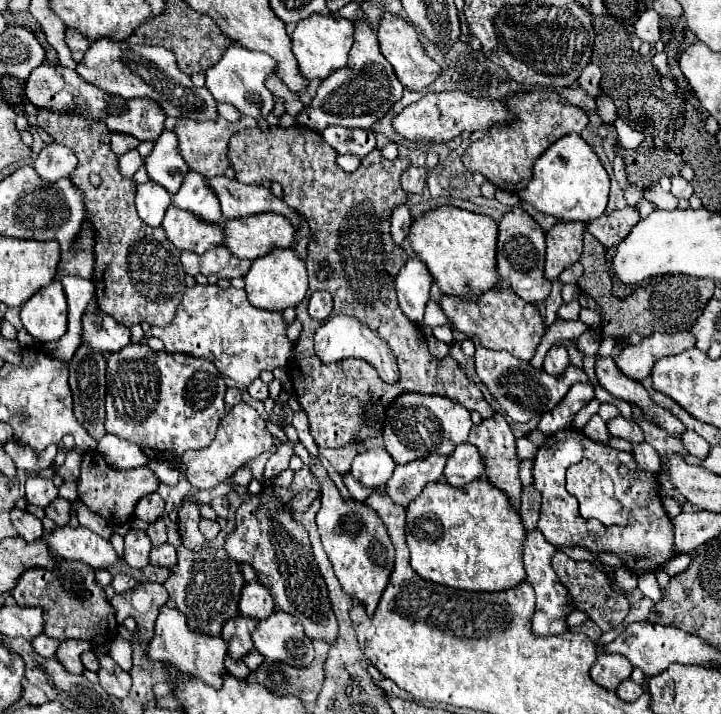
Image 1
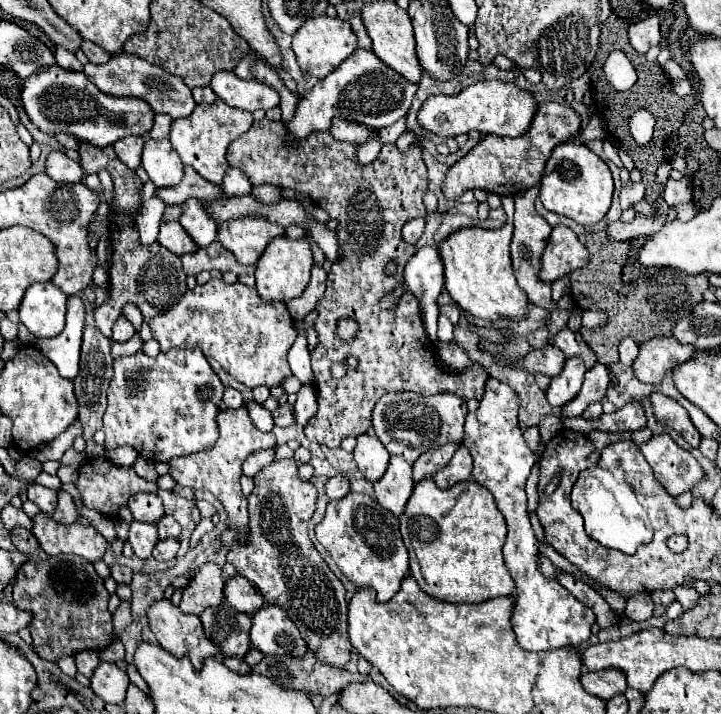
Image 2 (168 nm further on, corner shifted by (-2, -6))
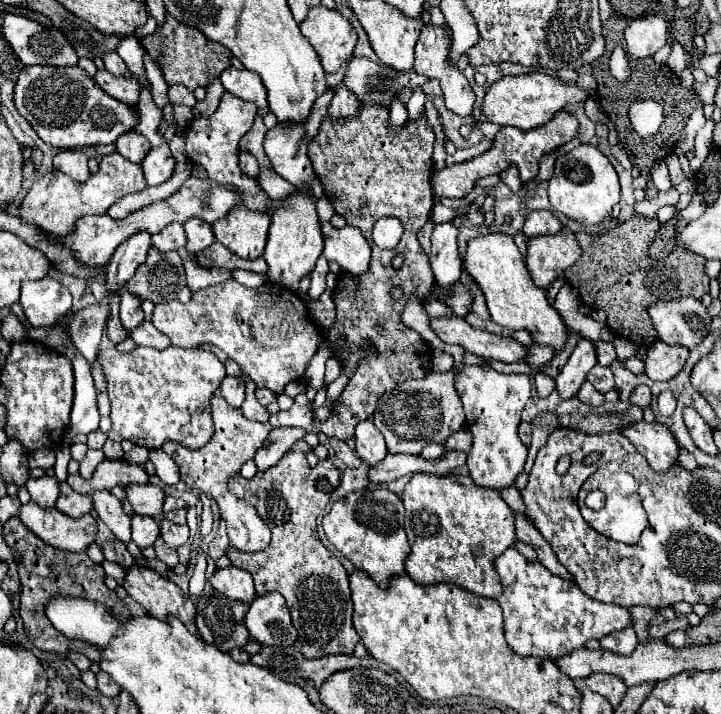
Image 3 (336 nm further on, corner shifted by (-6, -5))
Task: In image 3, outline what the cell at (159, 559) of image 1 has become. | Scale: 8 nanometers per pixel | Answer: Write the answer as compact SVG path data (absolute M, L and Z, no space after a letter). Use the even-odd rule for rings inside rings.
M163 521L161 523L161 537L169 547L181 547L189 537L189 527Z

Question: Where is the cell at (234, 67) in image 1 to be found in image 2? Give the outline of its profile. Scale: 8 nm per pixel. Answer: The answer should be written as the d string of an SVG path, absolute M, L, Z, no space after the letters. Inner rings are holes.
M221 70L221 72L217 72L217 74L213 76L213 80L211 80L211 88L213 88L213 92L215 92L223 102L227 102L231 108L239 108L239 110L245 110L245 112L255 112L255 110L259 110L259 108L271 110L271 108L279 106L279 94L277 94L275 90L271 90L269 86L265 86L265 84L261 84L261 82L257 82L257 80L243 80L243 78L239 78L239 76L237 76L235 72L231 72L231 70Z

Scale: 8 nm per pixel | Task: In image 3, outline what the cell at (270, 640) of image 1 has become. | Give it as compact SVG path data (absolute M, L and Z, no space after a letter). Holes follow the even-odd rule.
M279 593L255 597L243 623L251 639L261 645L293 645L297 641L297 631L291 623L287 603Z

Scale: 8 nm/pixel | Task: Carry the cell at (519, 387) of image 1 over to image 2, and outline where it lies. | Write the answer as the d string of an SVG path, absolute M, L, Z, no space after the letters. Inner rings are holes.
M569 358L565 362L565 368L559 376L551 378L549 388L545 390L545 398L551 406L563 406L569 400L573 400L577 396L577 392L581 390L581 382L583 382L583 374L585 374L585 366L581 358Z

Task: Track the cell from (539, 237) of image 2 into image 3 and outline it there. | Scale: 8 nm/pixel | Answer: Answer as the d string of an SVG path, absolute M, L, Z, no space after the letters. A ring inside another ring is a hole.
M533 211L529 213L523 233L525 237L537 237L537 235L555 235L561 231L561 221L551 211Z

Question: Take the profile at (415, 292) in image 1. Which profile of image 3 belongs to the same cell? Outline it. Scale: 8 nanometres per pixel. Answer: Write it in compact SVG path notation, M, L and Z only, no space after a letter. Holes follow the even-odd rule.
M451 221L435 225L431 233L429 263L433 269L435 281L441 287L447 287L459 281L463 271L463 259L459 257L459 249L457 249L457 235L459 235L459 227Z

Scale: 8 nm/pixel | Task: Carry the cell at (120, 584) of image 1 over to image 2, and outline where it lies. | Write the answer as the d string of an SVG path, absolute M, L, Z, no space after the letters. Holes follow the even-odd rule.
M113 566L111 568L111 576L115 578L115 582L117 584L131 584L131 578L133 578L133 572L131 572L131 568L127 568L127 566Z

